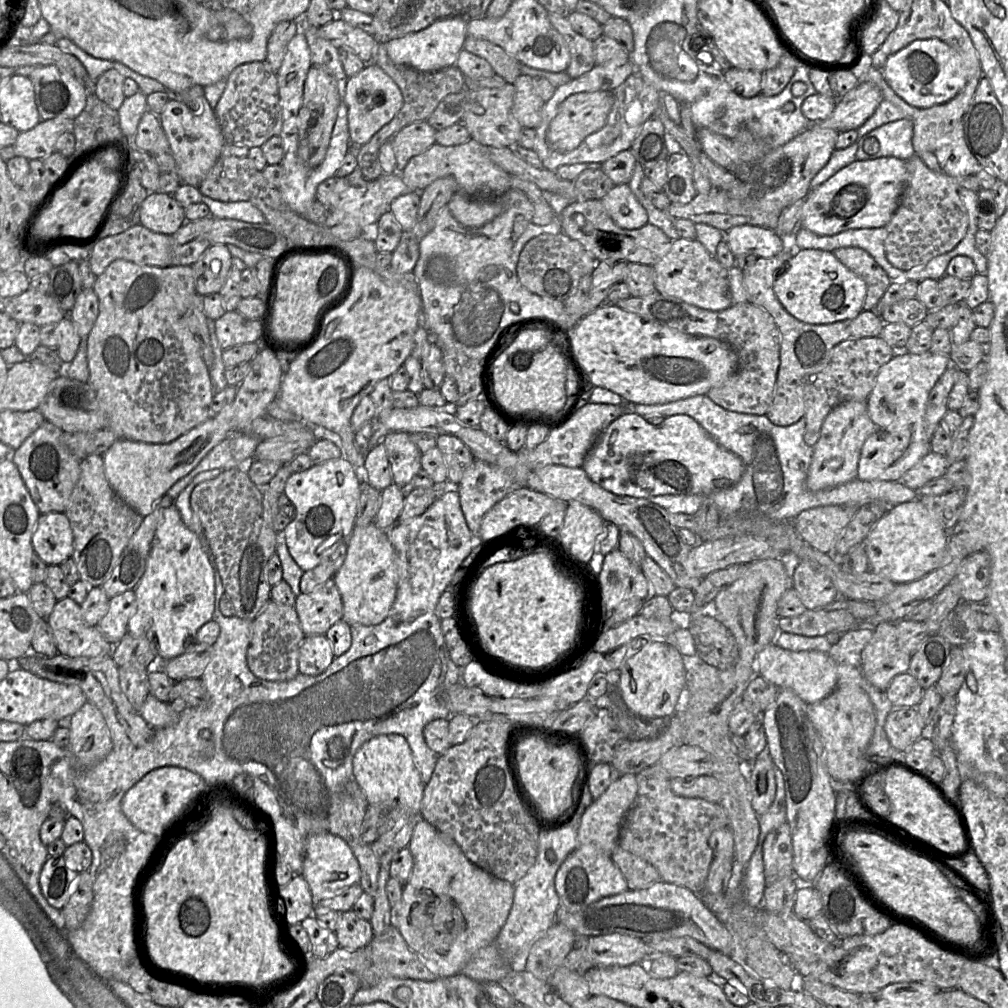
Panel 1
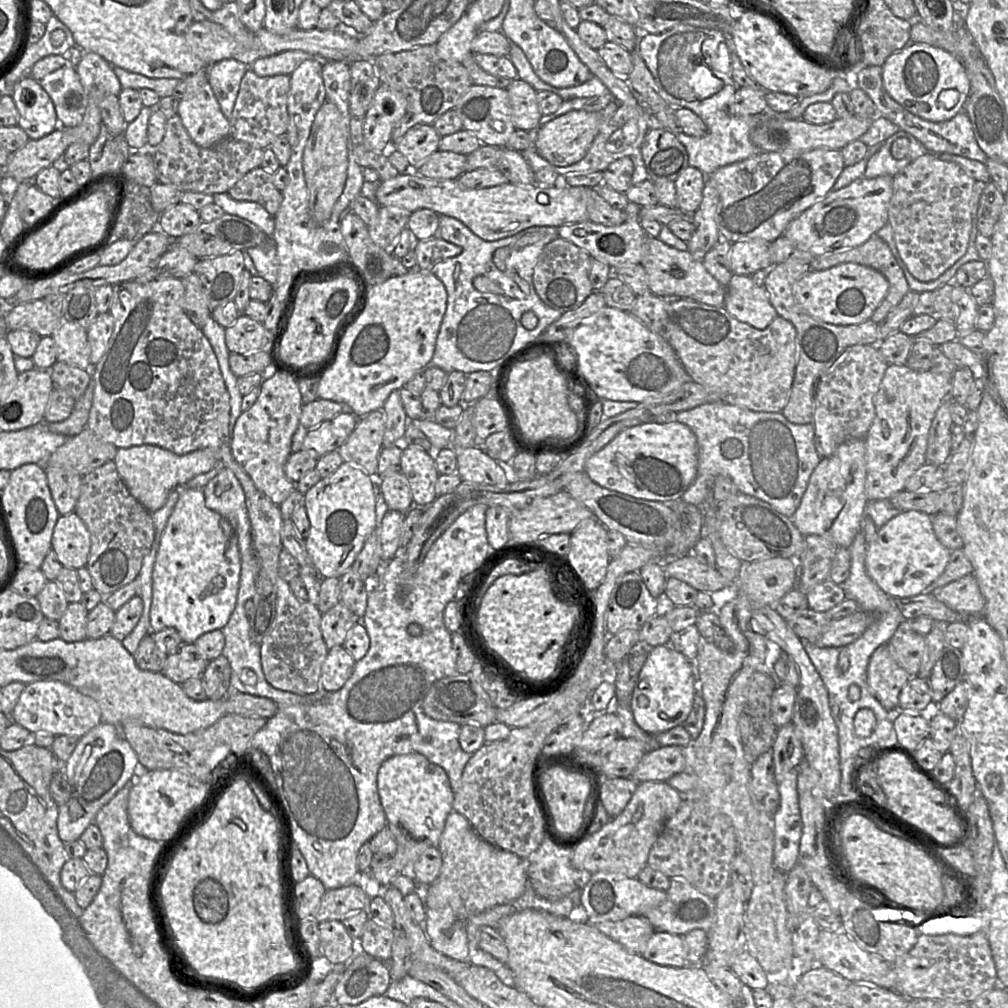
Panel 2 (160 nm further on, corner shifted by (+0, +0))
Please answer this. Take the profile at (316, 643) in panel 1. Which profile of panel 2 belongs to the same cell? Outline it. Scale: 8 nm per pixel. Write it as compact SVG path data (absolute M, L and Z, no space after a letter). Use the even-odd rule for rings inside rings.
M343 646L329 649L321 667L320 687L326 692L340 690L351 677L356 660Z

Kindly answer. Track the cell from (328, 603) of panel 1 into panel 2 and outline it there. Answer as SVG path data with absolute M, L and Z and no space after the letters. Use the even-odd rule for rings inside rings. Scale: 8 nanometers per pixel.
M342 602L323 613L320 628L328 649L343 646L349 630L359 620Z

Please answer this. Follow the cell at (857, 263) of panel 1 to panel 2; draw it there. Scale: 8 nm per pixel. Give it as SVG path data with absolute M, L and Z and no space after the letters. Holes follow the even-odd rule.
M873 234L871 238L862 245L844 249L840 252L832 251L821 256L813 256L811 262L811 269L816 271L826 270L833 266L847 262L858 263L874 268L881 272L888 280L888 292L885 298L883 299L882 303L878 306L878 308L874 311L873 315L870 318L874 322L879 324L887 316L887 314L900 303L900 301L903 299L906 293L910 290L903 270L899 266L896 258L894 257L887 243L876 234Z

